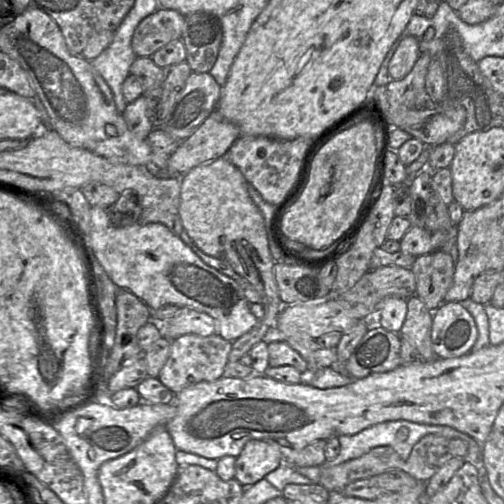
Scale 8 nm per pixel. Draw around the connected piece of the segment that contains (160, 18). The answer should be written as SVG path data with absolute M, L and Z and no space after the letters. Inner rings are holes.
M159 7L136 27L131 46L137 57L151 57L168 43L182 39L185 17L173 9Z

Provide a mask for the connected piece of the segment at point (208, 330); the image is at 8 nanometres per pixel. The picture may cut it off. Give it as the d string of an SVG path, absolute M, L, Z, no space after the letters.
M181 307L172 318L156 323L161 337L171 341L185 334L199 336L216 334L215 320L208 314L190 307Z

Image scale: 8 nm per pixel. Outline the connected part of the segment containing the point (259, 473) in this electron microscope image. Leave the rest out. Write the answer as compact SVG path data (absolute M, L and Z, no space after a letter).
M263 440L248 441L235 462L235 477L245 488L263 479L283 463L280 450Z

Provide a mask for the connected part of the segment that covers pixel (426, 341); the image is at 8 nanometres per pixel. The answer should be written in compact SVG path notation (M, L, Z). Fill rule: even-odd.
M416 295L407 299L407 314L400 330L400 337L408 340L424 360L436 357L431 344L433 312Z

